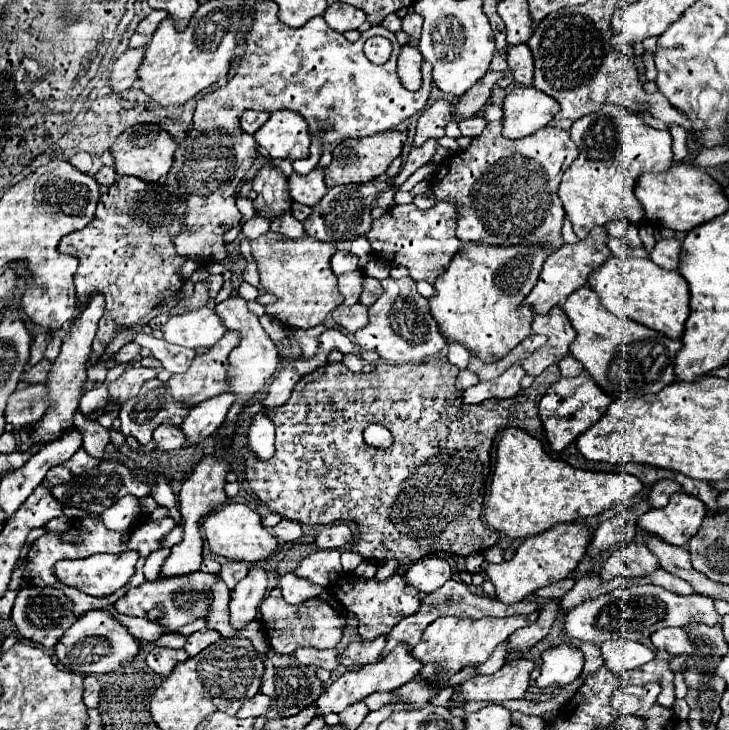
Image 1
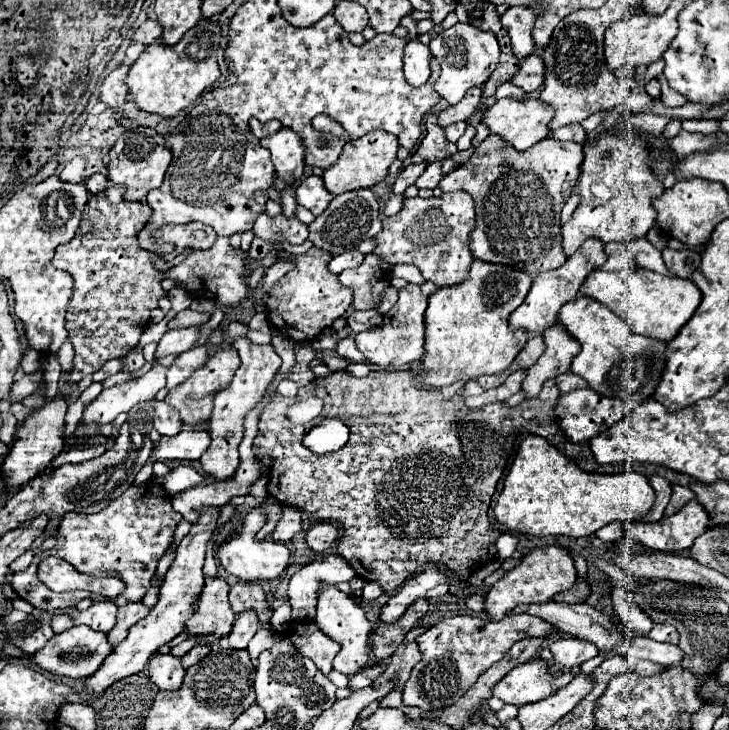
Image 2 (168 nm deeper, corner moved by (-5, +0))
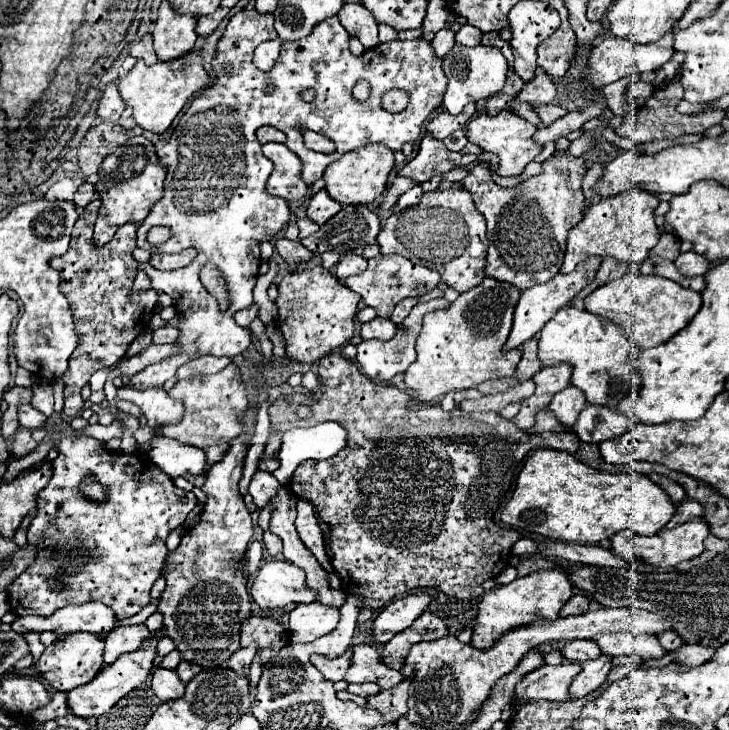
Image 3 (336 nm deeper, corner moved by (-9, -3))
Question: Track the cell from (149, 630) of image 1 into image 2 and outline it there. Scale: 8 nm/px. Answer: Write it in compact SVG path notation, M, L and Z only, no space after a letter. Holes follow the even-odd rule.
M99 601L99 603L93 603L91 607L87 607L83 611L79 611L77 607L71 605L63 613L69 615L75 625L89 625L91 629L107 633L115 625L117 605L111 601Z

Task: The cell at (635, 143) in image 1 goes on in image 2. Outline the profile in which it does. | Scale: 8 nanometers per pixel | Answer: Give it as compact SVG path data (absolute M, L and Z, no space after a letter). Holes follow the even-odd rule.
M607 129L597 141L585 143L583 151L585 159L577 183L581 203L571 219L561 227L563 251L567 257L571 257L585 243L585 239L591 237L601 239L603 243L627 243L645 237L647 231L655 225L655 209L651 201L663 193L663 183L649 167L653 157L649 155L645 137L625 137L619 135L617 129Z

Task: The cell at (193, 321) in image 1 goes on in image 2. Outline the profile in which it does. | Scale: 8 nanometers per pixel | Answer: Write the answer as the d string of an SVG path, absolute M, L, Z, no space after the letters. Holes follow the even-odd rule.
M189 327L189 329L175 329L167 331L161 341L157 343L155 359L161 359L165 355L179 355L183 351L189 351L199 337L199 327Z

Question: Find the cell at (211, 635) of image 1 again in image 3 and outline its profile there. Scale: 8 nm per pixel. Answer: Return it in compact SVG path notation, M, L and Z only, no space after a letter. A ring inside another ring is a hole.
M181 660L179 662L179 666L177 666L177 674L179 674L179 678L181 680L185 680L185 682L189 682L195 674L199 674L203 668L199 666L199 664L193 664L193 662L187 662L187 660Z

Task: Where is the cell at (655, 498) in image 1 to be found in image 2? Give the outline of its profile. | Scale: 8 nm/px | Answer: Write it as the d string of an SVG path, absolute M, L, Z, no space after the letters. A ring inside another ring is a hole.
M675 485L673 487L673 495L671 495L671 501L669 505L665 507L665 517L669 515L675 515L675 511L679 511L685 503L689 503L693 499L693 491L689 491L689 487L681 487L681 485Z

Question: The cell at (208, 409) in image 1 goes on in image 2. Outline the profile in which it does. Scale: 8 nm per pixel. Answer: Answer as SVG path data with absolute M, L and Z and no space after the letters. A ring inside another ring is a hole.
M185 427L175 437L161 437L159 443L153 445L153 451L151 451L151 457L147 459L147 463L153 465L157 461L169 461L169 459L171 461L173 459L195 461L205 453L209 443L211 443L211 439L205 429Z

